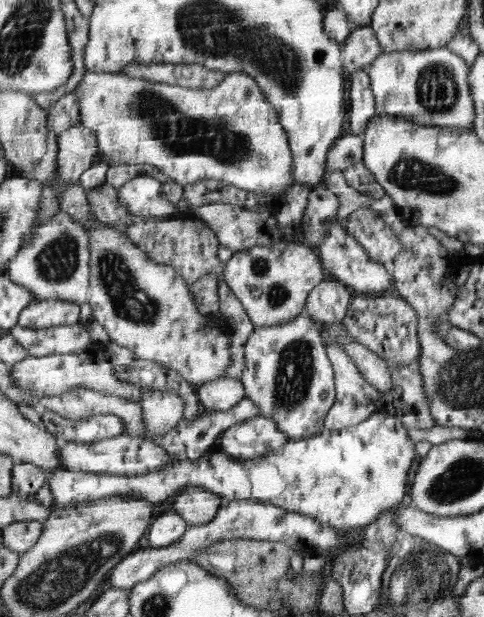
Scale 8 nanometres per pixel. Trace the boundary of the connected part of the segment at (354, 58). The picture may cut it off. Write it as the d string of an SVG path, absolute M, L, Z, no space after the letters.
M371 27L354 28L353 34L344 43L346 72L349 76L358 69L370 68L382 54L382 44Z

